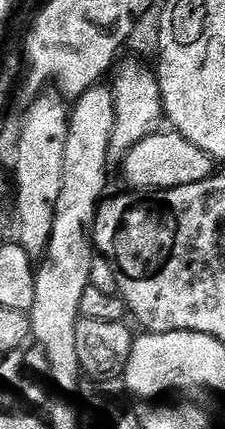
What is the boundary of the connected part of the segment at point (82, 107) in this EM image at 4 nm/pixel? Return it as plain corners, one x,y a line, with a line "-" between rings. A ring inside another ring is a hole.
97,84
89,88
83,96
75,99
68,115
68,135
66,136
66,158
62,164
62,192
58,195
54,208
54,232
50,232
48,251
44,253
42,261
36,271
34,284
34,304
30,311
32,323
31,337
46,352
50,360
48,377
51,385
60,390
76,390
80,386
82,371
78,360
78,332
80,305
82,292
92,280
92,259
94,257
94,238
90,233
96,228
96,214
100,211
100,204
105,197
104,189
108,186
108,158
110,159
110,145
116,109
112,91
107,85

